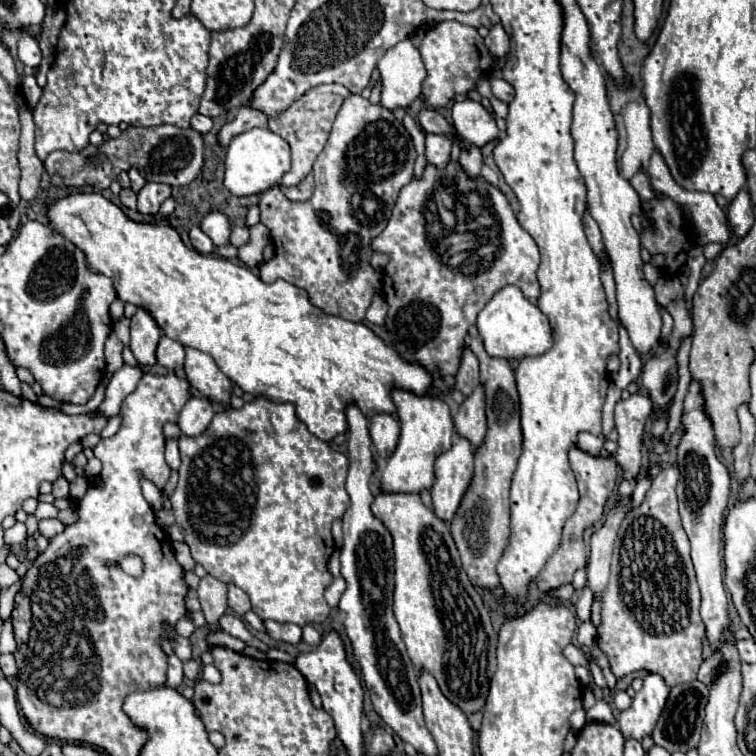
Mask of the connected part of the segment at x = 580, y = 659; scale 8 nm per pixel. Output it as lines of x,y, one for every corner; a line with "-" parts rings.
573,644
566,646
564,655
566,655
566,659
568,659
572,665
584,665
584,667
588,667
588,659
586,659

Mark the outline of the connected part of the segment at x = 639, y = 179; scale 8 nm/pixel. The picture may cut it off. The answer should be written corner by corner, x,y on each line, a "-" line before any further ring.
640,171
640,173
636,173
632,177
632,187
636,189
636,193
640,195
642,201
650,201
654,197
654,191
650,187
650,179
648,179
648,175
644,171

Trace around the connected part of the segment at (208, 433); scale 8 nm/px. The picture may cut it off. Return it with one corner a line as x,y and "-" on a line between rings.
256,397
240,409
216,413
202,435
182,435
178,449
182,459
178,471
180,481
170,501
194,561
212,577
224,583
232,581
246,591
252,601
252,611
260,619
296,623
302,627
322,623
330,613
324,589
334,579
328,571
328,559
334,553
330,527
332,519
342,515
350,505
350,497
344,489
348,473
346,455
314,437
296,417
294,405
274,403
266,397

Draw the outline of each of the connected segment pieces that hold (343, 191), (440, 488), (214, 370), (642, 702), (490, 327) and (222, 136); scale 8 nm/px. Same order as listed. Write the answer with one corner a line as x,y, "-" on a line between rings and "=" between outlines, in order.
350,95
342,103
326,147
314,163
314,195
304,203
290,201
280,191
280,187
272,187
260,195
260,223
264,223
270,229
270,239
276,249
276,255
270,261
266,261
264,267
260,265
260,277
266,283
284,279
308,291
310,301
324,313
338,315
348,321
364,321
366,309
370,307
372,297
380,289
382,281
382,273
378,273
370,265
370,243
386,227
386,221
390,219
400,189
412,181
414,161
416,151
404,125
398,123
388,109
382,109
382,105
372,105
360,95
=
458,437
444,455
436,459
436,481
432,485
434,513
450,523
456,515
456,509
470,487
474,475
474,453
472,445
=
184,347
184,351
184,371
188,375
188,383
196,387
202,395
206,395
212,403
228,403
232,381
218,369
214,359
208,353
202,353
194,347
=
656,673
644,677
642,689
632,697
632,705
618,713
618,727
626,739
642,741
652,735
654,725
666,705
670,687
=
506,285
498,293
494,293
494,297
478,313
476,327
480,331
480,337
484,339
486,353
492,357
524,359
532,355
542,355
552,347
552,329
548,317
514,285
=
242,105
242,107
238,109
234,121
226,123
226,125
220,129
218,141
220,141
222,145
228,145
228,143
232,141
232,137
236,137
238,133
244,133
244,131
248,131
248,129
252,129
252,127
266,127
266,125
268,125
268,117
266,117
262,111
258,111
258,109
250,107
250,105

